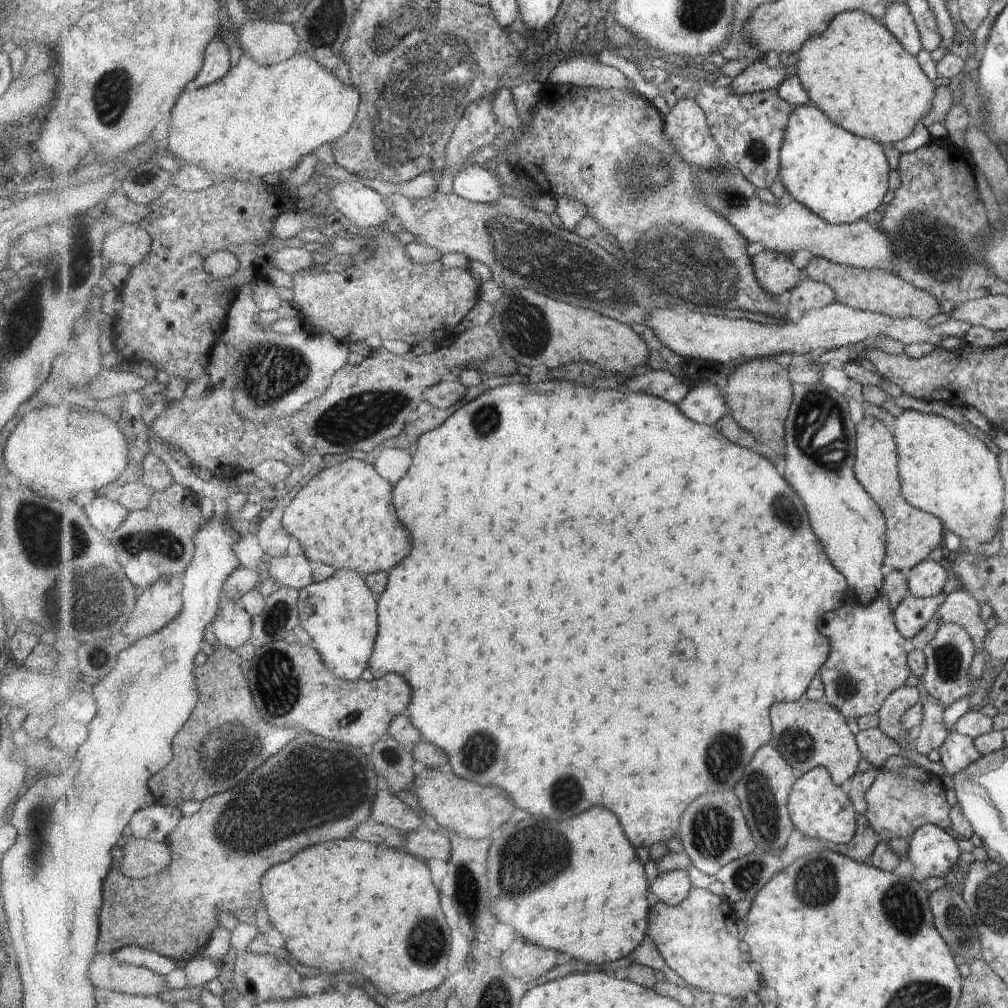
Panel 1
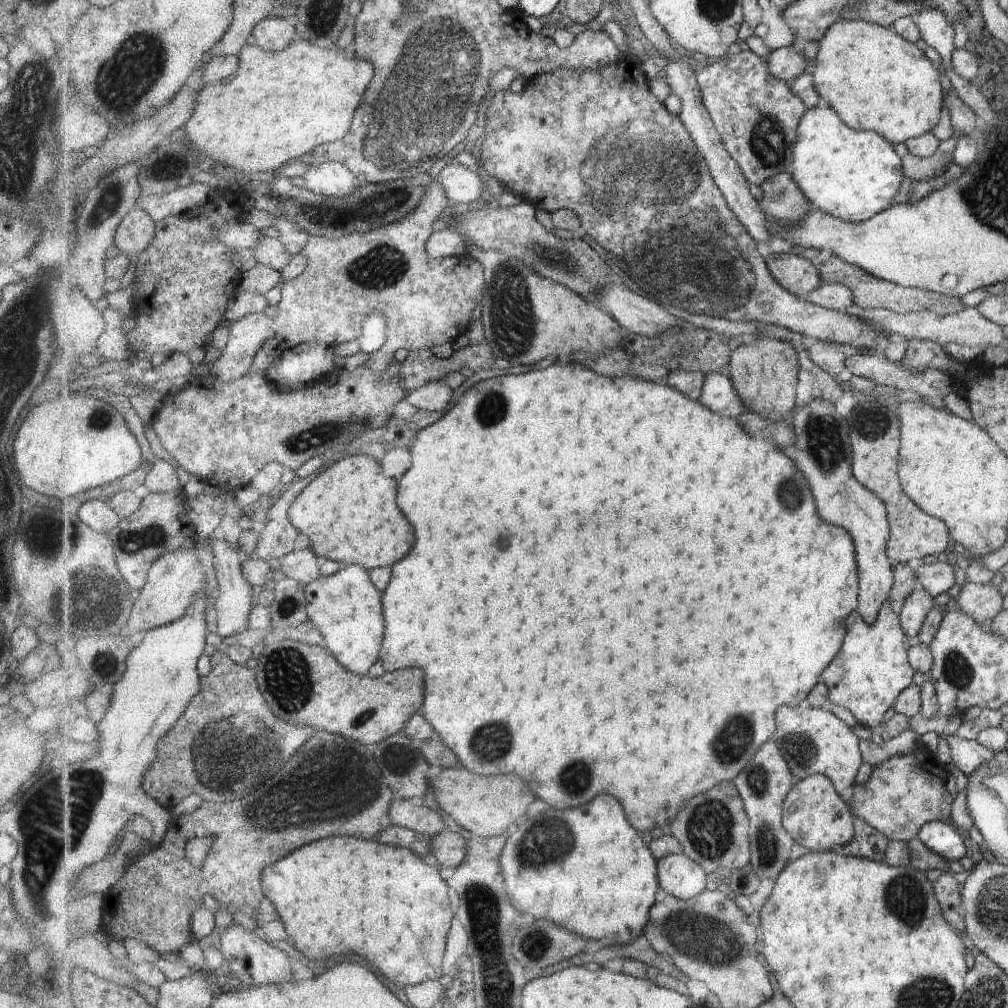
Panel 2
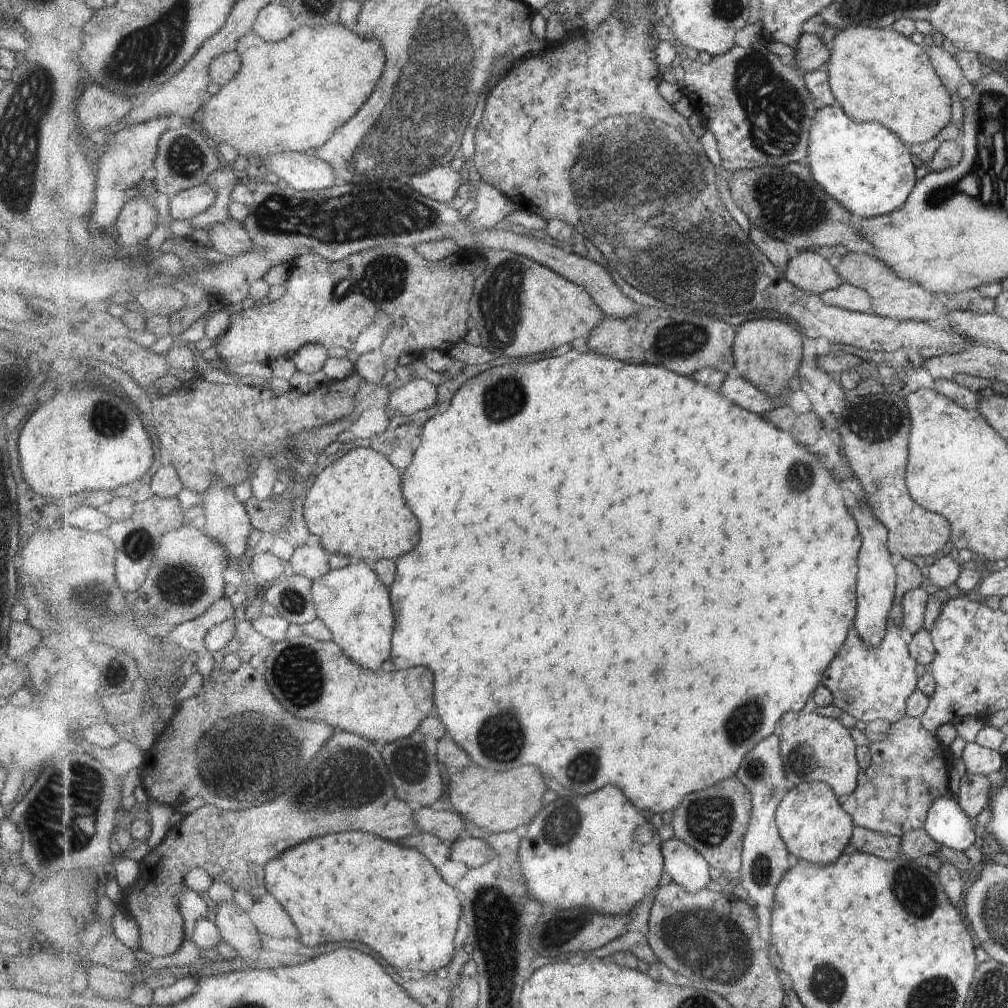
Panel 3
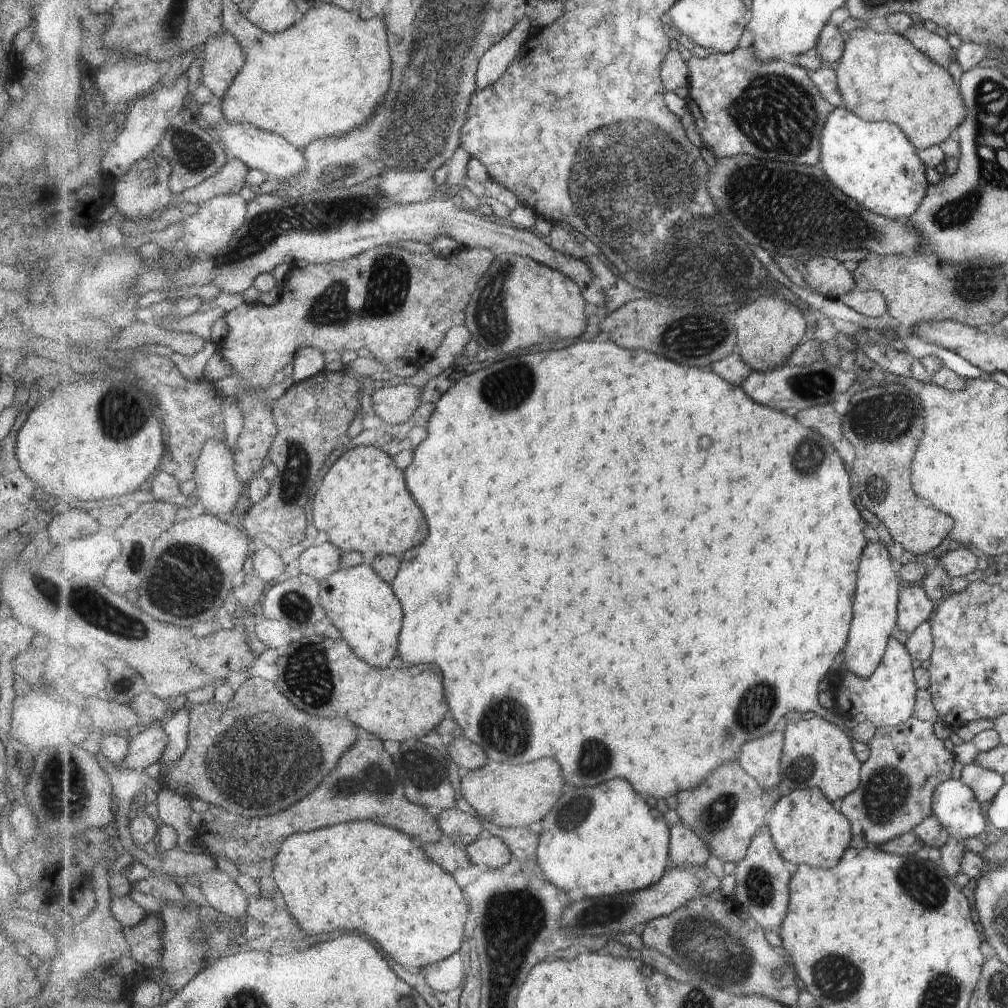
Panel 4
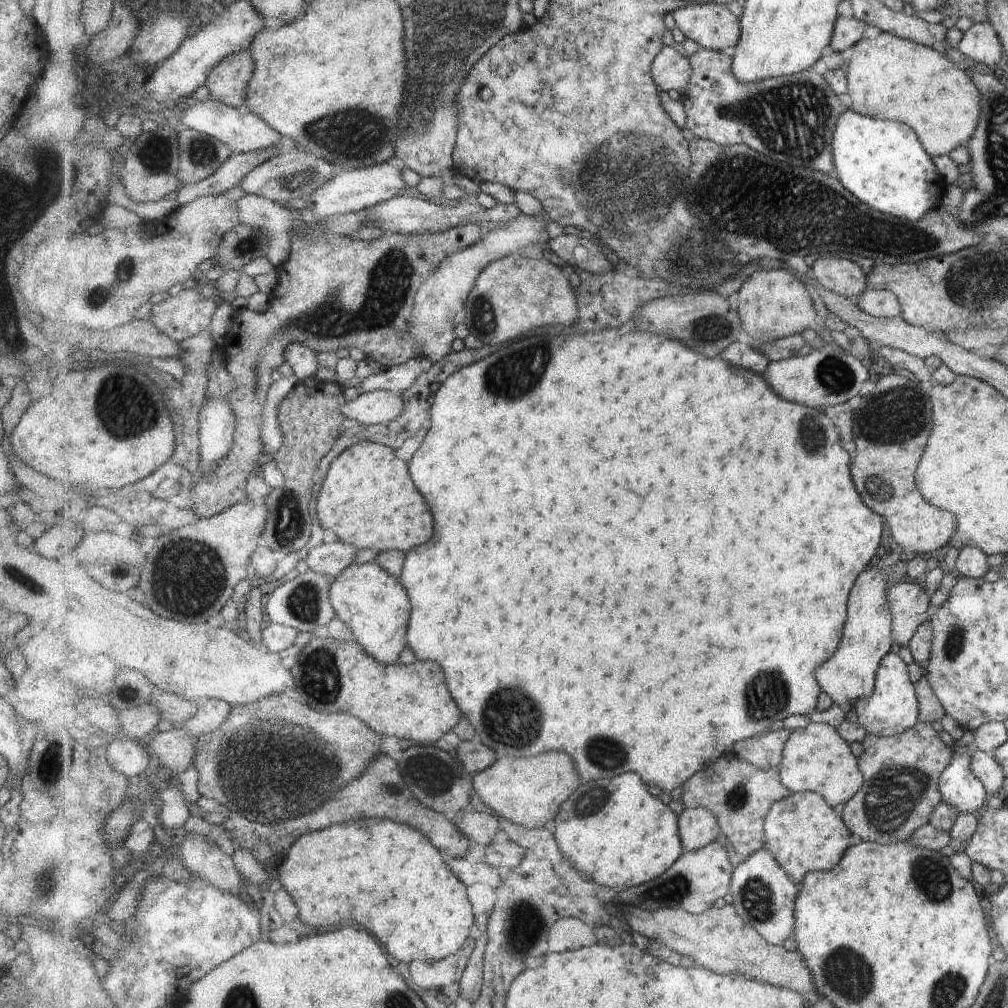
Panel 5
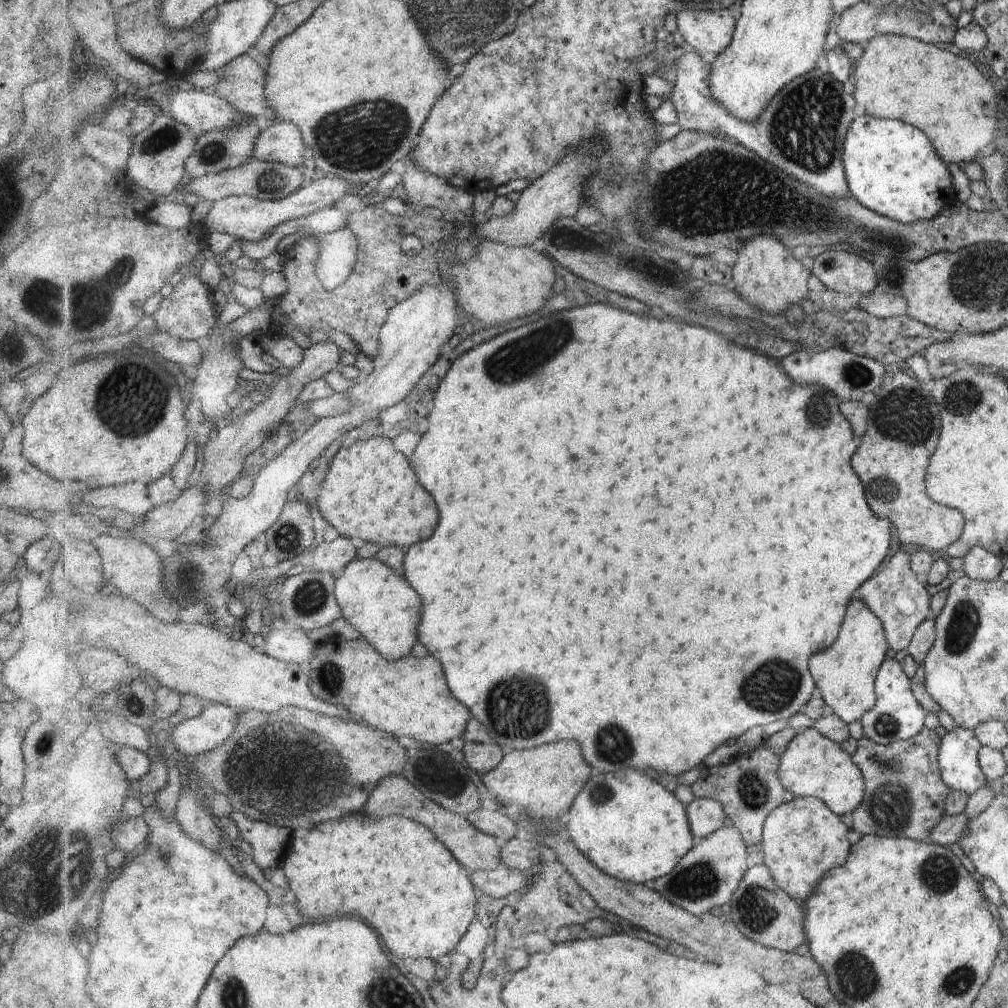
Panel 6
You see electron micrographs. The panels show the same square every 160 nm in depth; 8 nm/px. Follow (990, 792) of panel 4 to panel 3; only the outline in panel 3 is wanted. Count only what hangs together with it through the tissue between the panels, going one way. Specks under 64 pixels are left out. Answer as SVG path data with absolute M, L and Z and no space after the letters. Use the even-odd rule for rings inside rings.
M967 772L958 782L956 803L972 821L987 806L991 782L992 778L989 776L972 775Z

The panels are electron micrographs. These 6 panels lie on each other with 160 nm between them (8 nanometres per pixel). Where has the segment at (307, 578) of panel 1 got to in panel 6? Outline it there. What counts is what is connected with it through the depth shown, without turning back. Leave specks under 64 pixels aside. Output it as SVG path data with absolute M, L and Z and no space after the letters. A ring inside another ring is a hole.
M343 536L334 541L323 541L311 554L310 569L338 576L347 565L358 558L359 547L358 541Z

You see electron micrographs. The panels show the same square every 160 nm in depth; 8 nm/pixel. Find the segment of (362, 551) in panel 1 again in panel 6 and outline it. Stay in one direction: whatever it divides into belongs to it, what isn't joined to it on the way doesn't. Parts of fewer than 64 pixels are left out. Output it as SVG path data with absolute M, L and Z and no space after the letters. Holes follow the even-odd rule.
M387 437L359 439L350 447L341 448L330 466L318 505L325 520L336 528L339 535L354 539L360 544L375 543L383 547L407 549L411 544L431 538L439 524L439 512L433 496L419 484L410 459L400 453L394 441Z

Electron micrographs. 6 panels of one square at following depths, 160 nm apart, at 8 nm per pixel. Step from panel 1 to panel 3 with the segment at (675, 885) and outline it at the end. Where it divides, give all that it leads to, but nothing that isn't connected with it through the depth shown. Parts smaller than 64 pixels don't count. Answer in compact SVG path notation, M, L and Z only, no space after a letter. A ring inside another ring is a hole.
M672 838L662 842L662 853L665 858L665 870L672 880L688 893L707 889L711 876L710 864L705 857L690 847L686 842Z

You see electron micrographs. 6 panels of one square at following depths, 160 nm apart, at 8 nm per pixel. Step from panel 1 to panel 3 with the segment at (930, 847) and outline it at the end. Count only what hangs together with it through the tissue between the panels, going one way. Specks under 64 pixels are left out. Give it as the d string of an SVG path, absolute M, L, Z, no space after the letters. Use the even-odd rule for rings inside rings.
M948 792L931 803L922 829L939 846L963 853L982 839L973 821L965 816L952 797Z

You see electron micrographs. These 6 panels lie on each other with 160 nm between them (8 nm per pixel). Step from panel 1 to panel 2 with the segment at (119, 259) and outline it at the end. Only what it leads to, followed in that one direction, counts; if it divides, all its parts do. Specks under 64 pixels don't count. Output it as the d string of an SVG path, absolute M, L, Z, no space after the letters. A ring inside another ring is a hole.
M143 209L131 211L121 221L116 232L115 251L130 257L137 257L151 248L156 237L156 222Z

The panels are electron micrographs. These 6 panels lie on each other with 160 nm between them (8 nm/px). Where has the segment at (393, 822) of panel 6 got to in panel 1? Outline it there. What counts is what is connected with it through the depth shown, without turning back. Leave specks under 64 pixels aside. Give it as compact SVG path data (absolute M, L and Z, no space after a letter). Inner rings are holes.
M353 837L313 846L313 848L305 850L303 854L297 854L291 862L285 862L285 864L279 864L279 866L271 868L262 878L262 900L265 904L269 922L282 934L285 948L296 958L299 964L319 968L319 970L327 970L327 972L353 970L353 972L361 974L363 978L367 978L369 982L375 984L379 988L379 992L383 992L383 995L387 994L392 998L411 997L421 993L428 993L440 987L443 980L445 980L445 976L447 976L447 964L449 964L449 952L451 952L451 928L449 928L447 918L443 914L441 898L442 894L439 888L433 884L431 870L429 870L425 860L408 853L403 848L396 849L387 845L368 843Z

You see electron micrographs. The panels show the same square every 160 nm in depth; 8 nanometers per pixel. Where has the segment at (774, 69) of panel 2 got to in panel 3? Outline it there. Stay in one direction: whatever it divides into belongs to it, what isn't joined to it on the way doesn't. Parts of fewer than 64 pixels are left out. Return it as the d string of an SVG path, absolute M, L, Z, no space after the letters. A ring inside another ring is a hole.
M805 33L801 36L795 46L794 62L799 66L797 72L804 74L821 68L830 57L830 44L823 44L821 37Z

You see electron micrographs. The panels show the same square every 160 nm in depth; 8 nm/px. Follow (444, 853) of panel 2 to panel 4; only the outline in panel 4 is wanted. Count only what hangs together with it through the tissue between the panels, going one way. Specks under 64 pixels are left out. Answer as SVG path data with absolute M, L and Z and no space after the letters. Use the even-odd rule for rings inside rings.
M493 836L479 838L464 849L472 864L485 864L489 869L505 866L512 857L508 844Z

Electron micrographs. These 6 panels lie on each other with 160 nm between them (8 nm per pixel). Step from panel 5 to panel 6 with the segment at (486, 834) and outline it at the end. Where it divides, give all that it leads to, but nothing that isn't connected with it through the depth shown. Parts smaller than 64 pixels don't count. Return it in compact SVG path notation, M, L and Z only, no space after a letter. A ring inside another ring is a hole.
M490 806L481 808L465 817L475 828L494 836L502 843L515 838L519 832L519 827L510 817L510 813L494 810Z

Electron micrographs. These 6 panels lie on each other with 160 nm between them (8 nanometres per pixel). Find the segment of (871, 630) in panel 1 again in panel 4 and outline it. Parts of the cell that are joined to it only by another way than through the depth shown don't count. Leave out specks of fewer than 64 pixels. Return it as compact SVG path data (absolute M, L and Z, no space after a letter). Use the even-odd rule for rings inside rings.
M891 637L890 641L886 642L885 656L882 657L881 664L867 678L862 679L851 674L844 663L844 654L841 653L836 658L832 670L833 675L840 676L840 683L834 687L837 714L858 722L861 720L872 722L877 729L892 727L909 720L913 713L917 690L911 660L905 648Z

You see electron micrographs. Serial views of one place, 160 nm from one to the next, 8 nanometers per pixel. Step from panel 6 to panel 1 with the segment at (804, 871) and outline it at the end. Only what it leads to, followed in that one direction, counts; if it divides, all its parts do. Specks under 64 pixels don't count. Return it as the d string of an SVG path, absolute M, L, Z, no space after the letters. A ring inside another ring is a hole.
M827 767L811 769L807 774L798 775L790 794L789 810L795 826L813 840L831 841L846 845L852 841L853 830L857 830L857 814L851 808L851 797L831 776Z

